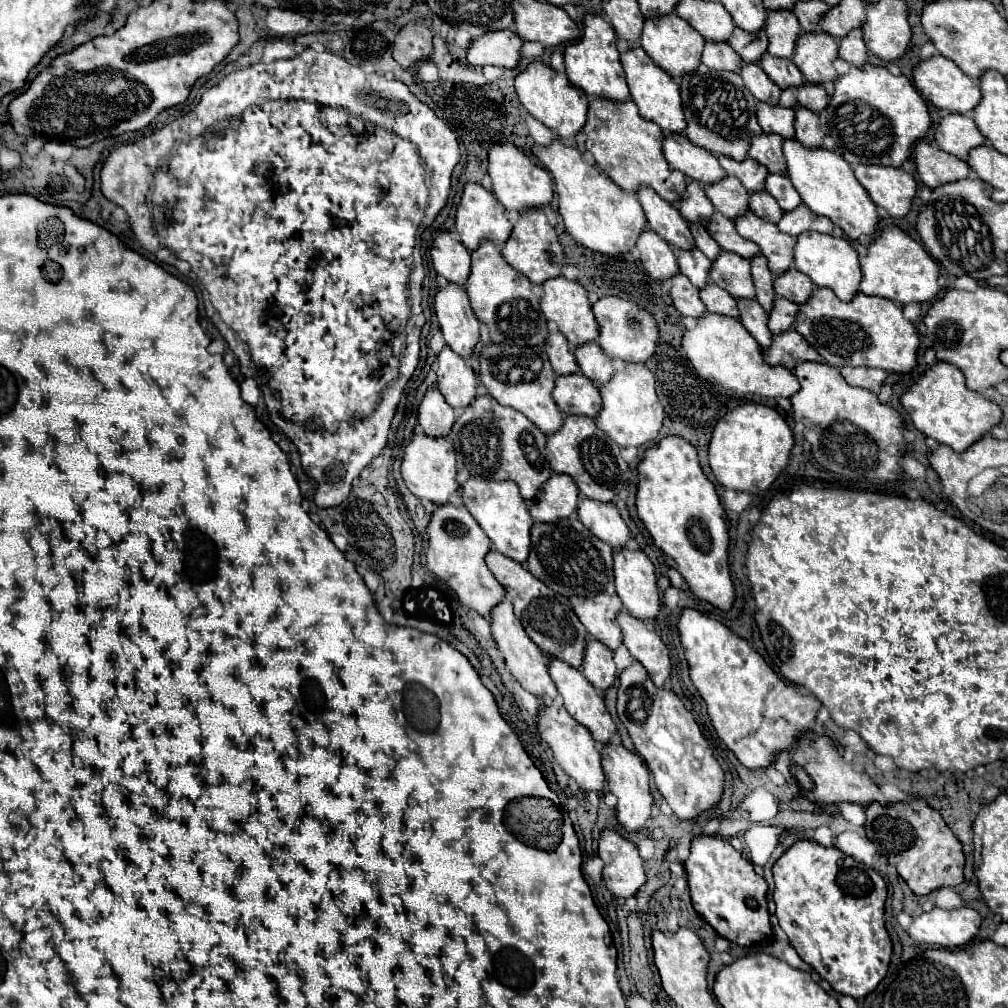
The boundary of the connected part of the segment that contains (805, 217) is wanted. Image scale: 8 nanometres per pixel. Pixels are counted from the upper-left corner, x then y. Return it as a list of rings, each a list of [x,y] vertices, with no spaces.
[[[800,204],[796,210],[782,214],[782,218],[778,220],[778,228],[790,236],[798,236],[800,232],[808,232],[808,230],[830,234],[834,224],[830,222],[830,218],[822,218],[810,212],[810,208],[806,208],[804,204]]]

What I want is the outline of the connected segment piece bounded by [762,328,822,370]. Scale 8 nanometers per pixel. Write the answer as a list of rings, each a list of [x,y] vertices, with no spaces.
[[[784,330],[782,334],[772,336],[770,348],[762,350],[768,364],[782,364],[786,368],[794,368],[800,360],[812,360],[822,362],[820,354],[796,332],[796,330]]]

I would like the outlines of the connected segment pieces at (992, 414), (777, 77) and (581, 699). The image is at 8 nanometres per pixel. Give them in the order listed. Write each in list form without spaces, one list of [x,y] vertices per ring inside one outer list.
[[[936,362],[922,376],[918,376],[918,380],[900,396],[900,404],[922,434],[940,444],[948,444],[956,452],[966,450],[980,436],[988,434],[988,430],[1002,418],[1002,410],[992,400],[968,390],[964,374],[948,362]]]
[[[766,52],[762,56],[762,62],[758,62],[758,64],[782,90],[804,84],[802,72],[796,68],[796,64],[790,58],[770,58],[770,54]]]
[[[550,658],[548,666],[550,666],[550,676],[556,682],[558,694],[562,696],[564,708],[568,710],[568,714],[572,714],[574,720],[578,720],[582,726],[586,726],[590,730],[590,734],[594,736],[594,740],[598,740],[600,744],[610,742],[612,740],[612,734],[616,732],[616,724],[612,722],[612,716],[606,710],[604,700],[598,694],[598,690],[586,680],[586,676],[580,670],[574,670],[572,666],[566,666],[566,662],[562,662],[560,658]]]

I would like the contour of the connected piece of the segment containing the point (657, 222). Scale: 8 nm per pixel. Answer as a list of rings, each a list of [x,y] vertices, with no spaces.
[[[640,186],[640,190],[636,194],[644,208],[650,228],[660,238],[674,244],[680,250],[694,248],[694,238],[690,234],[688,222],[678,214],[678,210],[670,202],[660,198],[650,186]]]

